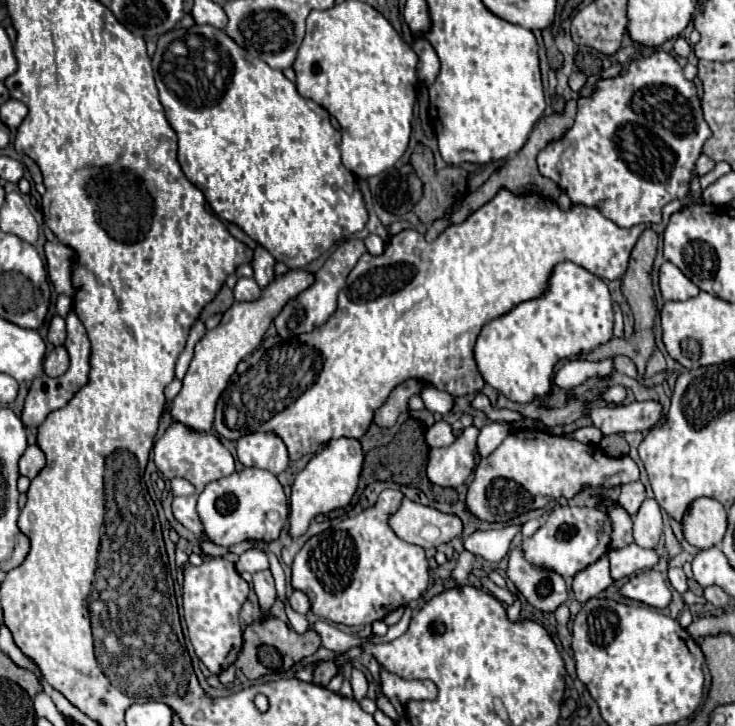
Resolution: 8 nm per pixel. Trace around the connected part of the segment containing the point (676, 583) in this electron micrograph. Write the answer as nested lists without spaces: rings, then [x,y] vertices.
[[[669,567],[669,569],[667,569],[667,579],[669,579],[669,583],[673,585],[673,589],[677,589],[679,593],[685,593],[685,591],[687,591],[687,577],[685,577],[683,569]]]

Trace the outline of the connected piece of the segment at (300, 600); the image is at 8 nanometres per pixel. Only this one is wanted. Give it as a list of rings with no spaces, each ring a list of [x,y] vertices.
[[[293,591],[291,593],[291,597],[289,597],[289,603],[291,603],[291,607],[297,611],[297,613],[301,613],[301,615],[305,615],[311,607],[309,607],[309,599],[307,599],[307,595],[303,593],[303,591]]]

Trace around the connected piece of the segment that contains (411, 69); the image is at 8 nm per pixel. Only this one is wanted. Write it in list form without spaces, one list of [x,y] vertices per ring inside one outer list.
[[[343,1],[325,11],[311,11],[307,17],[307,35],[293,63],[297,75],[295,87],[303,97],[313,99],[339,121],[343,133],[343,165],[359,179],[369,179],[393,167],[407,149],[417,87],[415,65],[417,55],[413,49],[397,35],[389,21],[367,3]]]

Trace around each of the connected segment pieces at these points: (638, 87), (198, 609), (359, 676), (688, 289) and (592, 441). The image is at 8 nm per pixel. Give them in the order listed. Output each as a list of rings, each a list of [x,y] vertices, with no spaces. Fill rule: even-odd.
[[[657,49],[649,57],[633,59],[623,75],[617,75],[617,77],[611,77],[611,79],[597,77],[595,83],[593,83],[593,91],[587,97],[579,97],[577,103],[579,103],[579,107],[577,107],[577,117],[575,117],[573,125],[565,131],[565,135],[561,135],[561,139],[555,139],[553,143],[549,143],[549,147],[545,147],[545,151],[541,151],[541,155],[537,155],[537,167],[539,167],[541,175],[555,181],[563,191],[567,191],[567,195],[571,197],[573,203],[601,207],[603,215],[609,217],[611,221],[615,221],[619,227],[633,227],[633,225],[639,225],[639,223],[659,223],[663,205],[667,205],[673,199],[683,199],[689,193],[689,181],[693,177],[695,161],[699,159],[699,155],[703,151],[703,143],[711,135],[711,129],[703,119],[701,101],[699,101],[695,83],[685,79],[683,67],[677,63],[677,59],[673,55]]]
[[[225,559],[213,563],[183,567],[183,611],[189,631],[189,639],[195,647],[195,655],[211,673],[221,673],[235,663],[243,635],[239,627],[239,611],[249,595],[249,583],[237,573],[235,565]]]
[[[356,668],[352,670],[350,682],[353,690],[353,696],[357,701],[360,701],[367,696],[369,684],[365,675],[360,670]]]
[[[665,261],[659,271],[659,287],[663,293],[663,299],[667,301],[685,301],[699,293],[699,287],[687,279],[679,267]]]
[[[581,427],[573,433],[565,433],[565,439],[575,439],[579,443],[589,443],[589,445],[599,445],[599,441],[603,439],[603,433],[597,427]]]

